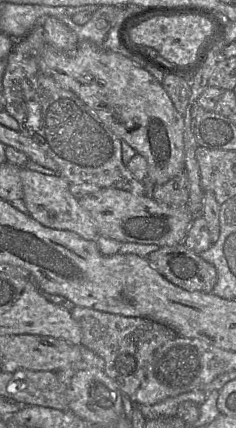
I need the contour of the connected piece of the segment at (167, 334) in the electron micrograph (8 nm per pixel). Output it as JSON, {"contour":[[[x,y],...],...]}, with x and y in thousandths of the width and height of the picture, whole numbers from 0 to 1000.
{"contour":[[[322,713],[301,736],[339,762],[347,806],[441,839],[441,869],[559,937],[614,886],[627,848],[657,820],[754,785],[720,764],[627,743],[530,741]]]}

